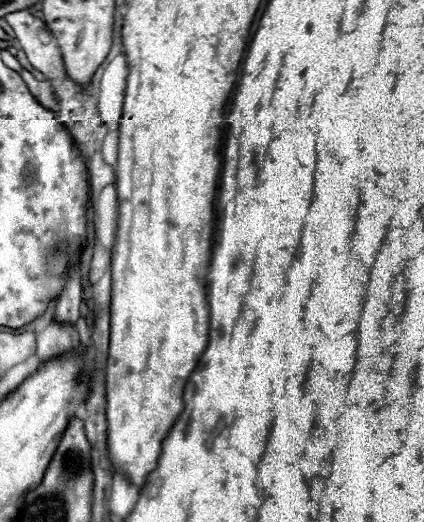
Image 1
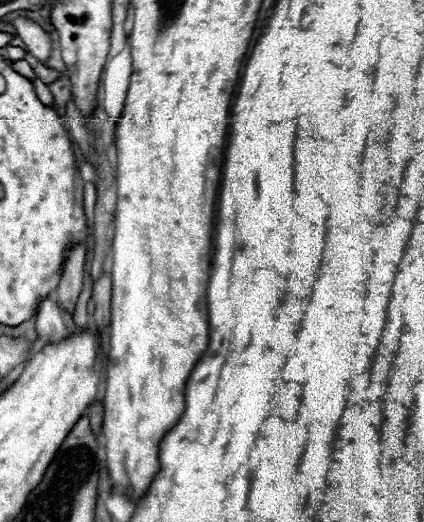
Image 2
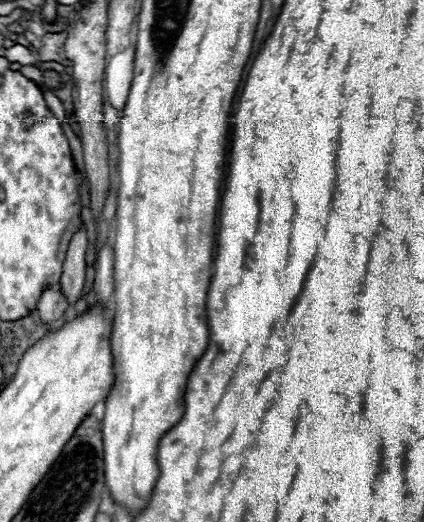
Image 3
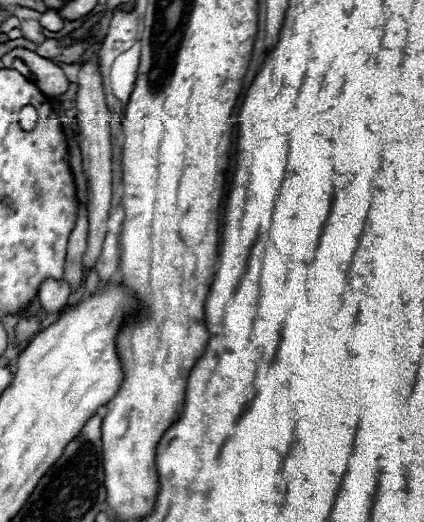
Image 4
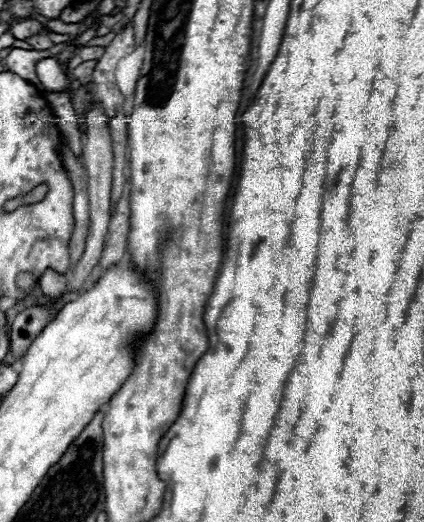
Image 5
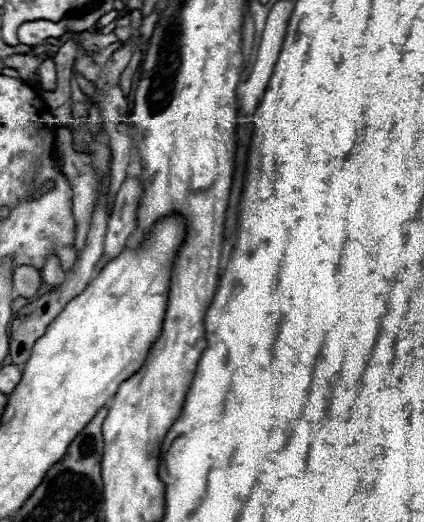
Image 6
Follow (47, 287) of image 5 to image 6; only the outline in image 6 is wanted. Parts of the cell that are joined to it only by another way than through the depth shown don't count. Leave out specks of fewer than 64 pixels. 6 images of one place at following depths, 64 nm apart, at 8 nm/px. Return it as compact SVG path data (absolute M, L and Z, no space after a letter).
M48 254L46 264L44 264L44 268L42 268L42 280L44 280L50 288L56 288L56 284L62 284L62 282L64 282L64 276L66 276L66 272L62 270L60 260L56 258L56 254Z

